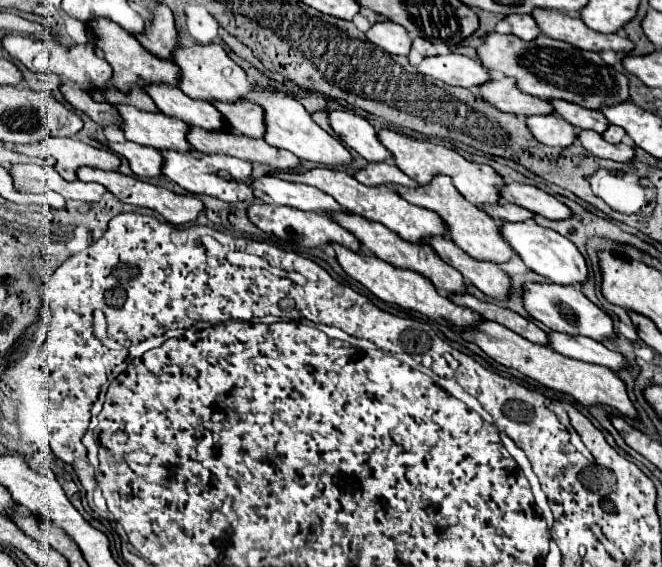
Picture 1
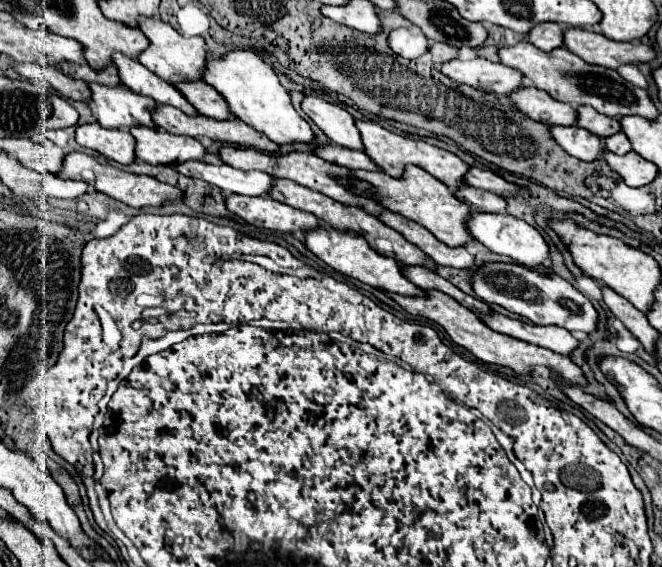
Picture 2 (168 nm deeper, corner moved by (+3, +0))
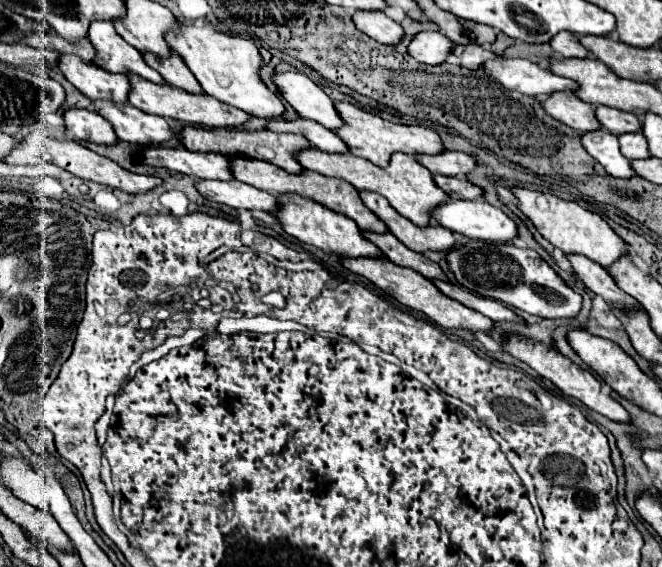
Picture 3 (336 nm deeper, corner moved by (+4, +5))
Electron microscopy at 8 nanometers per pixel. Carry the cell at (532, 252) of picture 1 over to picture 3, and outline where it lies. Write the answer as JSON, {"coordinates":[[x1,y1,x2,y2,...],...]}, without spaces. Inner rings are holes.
{"coordinates":[[448,200,432,216,440,226,472,240,506,244,518,238,516,222,484,200]]}

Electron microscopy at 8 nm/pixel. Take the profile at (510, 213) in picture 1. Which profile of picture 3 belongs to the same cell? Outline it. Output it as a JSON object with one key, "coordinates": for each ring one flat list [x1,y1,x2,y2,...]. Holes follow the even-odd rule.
{"coordinates":[[434,174,434,182,450,196,458,200,478,200,484,196,484,190,472,184,468,178,448,178,442,174]]}

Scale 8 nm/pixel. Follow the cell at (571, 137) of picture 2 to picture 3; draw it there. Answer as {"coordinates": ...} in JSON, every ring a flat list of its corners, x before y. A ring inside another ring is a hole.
{"coordinates":[[600,128,596,132,584,132,584,134,580,134,580,142,584,144,584,150,594,160,598,160,610,176,616,176,616,178,632,178,634,176,630,160,626,160,620,154,618,138,614,134,604,132]]}

